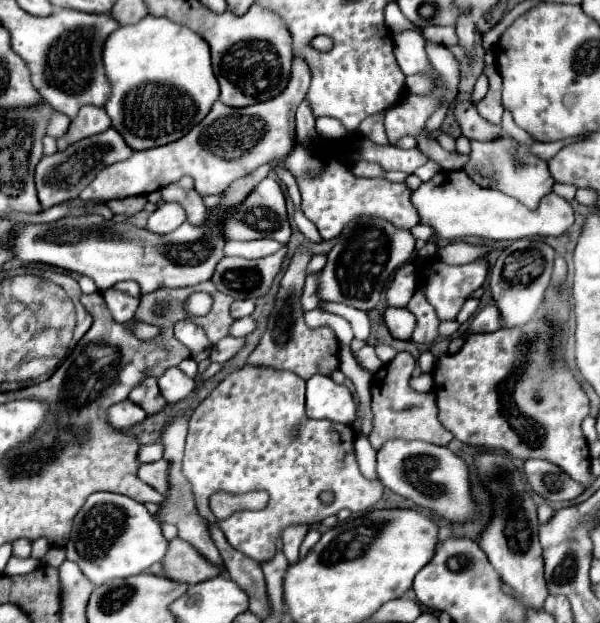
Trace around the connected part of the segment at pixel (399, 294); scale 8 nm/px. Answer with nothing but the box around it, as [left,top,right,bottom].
[387,262,417,308]

